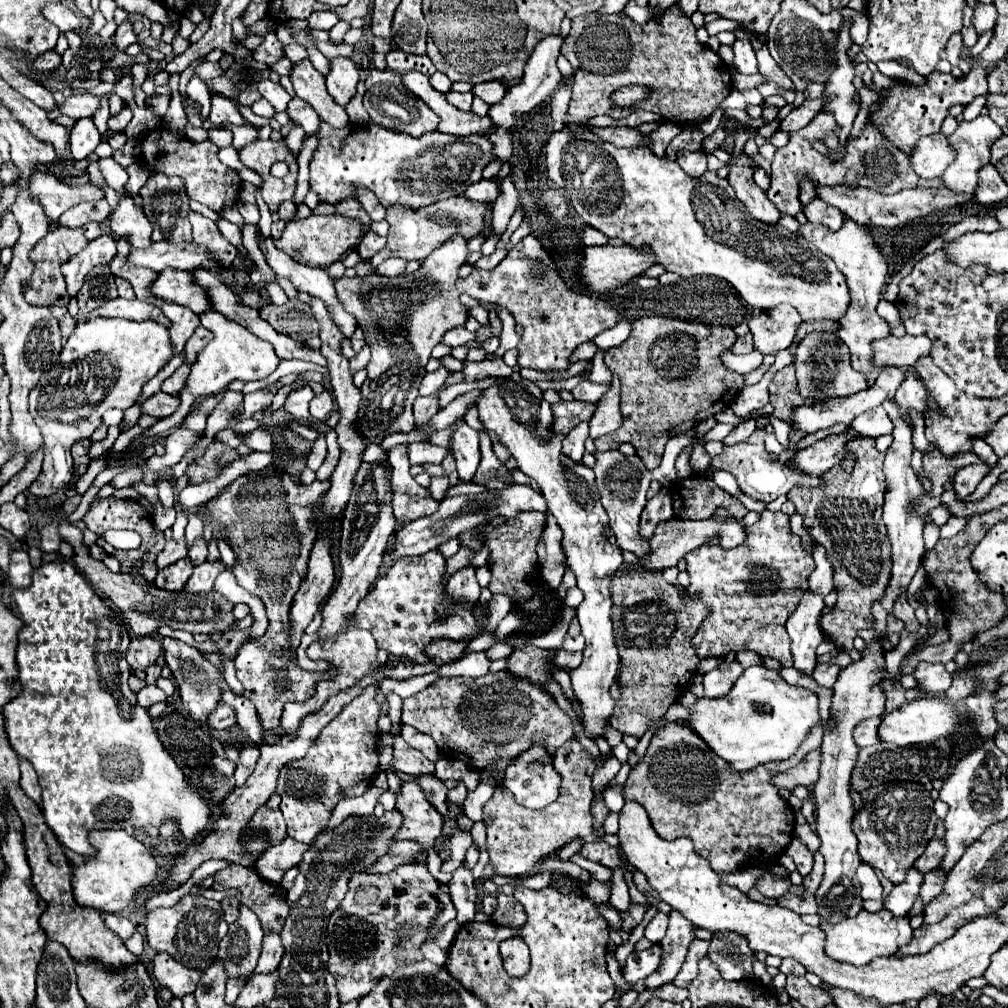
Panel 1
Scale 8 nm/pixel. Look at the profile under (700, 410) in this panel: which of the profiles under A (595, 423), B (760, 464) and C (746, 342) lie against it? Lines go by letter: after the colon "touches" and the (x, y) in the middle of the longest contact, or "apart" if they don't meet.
A: touches (620, 407)
B: apart
C: touches (733, 343)

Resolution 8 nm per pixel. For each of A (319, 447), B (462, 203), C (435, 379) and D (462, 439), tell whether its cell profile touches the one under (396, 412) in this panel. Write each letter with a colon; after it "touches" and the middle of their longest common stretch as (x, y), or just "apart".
A: apart
B: touches (445, 243)
C: touches (420, 383)
D: apart

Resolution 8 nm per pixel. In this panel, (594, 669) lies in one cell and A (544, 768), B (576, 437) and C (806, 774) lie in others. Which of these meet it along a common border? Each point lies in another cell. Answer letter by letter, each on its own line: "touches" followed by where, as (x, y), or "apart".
A: apart
B: touches (567, 455)
C: apart

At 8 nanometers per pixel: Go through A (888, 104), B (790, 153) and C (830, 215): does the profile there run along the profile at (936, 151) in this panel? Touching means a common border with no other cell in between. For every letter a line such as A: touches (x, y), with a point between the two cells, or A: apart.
A: touches (920, 138)
B: touches (912, 168)
C: apart

